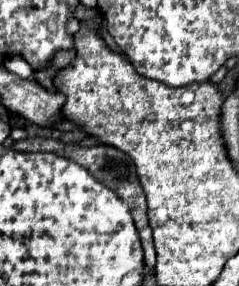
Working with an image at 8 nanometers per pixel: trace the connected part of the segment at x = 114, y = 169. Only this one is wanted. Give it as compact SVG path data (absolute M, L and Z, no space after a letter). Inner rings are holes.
M68 144L64 150L58 150L60 156L66 156L74 162L78 162L82 168L86 168L96 180L100 180L104 186L108 186L110 190L114 190L122 202L126 202L126 206L130 208L132 212L132 218L134 218L134 224L138 228L138 234L142 238L142 248L144 248L144 260L146 260L146 266L148 268L154 268L156 264L156 250L154 250L154 244L152 244L152 230L148 226L148 212L146 212L146 196L144 196L144 190L142 190L142 184L138 180L138 174L136 174L136 166L132 162L132 158L124 152L120 152L118 148L114 146L74 146L74 144Z

